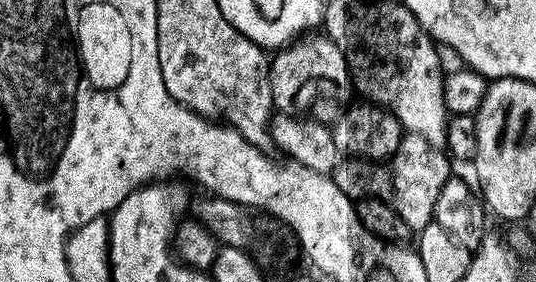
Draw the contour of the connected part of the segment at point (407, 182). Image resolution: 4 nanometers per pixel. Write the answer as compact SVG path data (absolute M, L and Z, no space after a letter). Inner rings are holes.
M406 134L388 164L375 164L370 160L342 160L332 177L334 183L351 199L358 200L363 196L379 198L392 208L392 212L396 212L396 216L400 216L400 220L404 220L404 224L408 224L410 231L417 232L435 221L436 200L444 184L452 177L450 166L452 162L445 149L429 142L424 136Z

